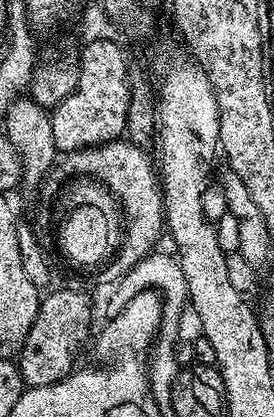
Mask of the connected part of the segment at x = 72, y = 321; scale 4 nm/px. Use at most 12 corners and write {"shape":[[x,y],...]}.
{"shape":[[79,288],[43,294],[18,354],[24,384],[66,379],[84,341]]}

